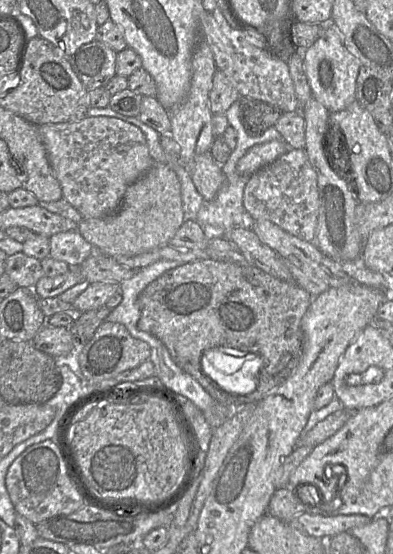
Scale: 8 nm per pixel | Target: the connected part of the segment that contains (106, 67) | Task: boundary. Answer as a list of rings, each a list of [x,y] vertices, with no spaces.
[[[96,39],[82,45],[70,58],[70,64],[87,90],[104,88],[116,75],[117,53]]]

